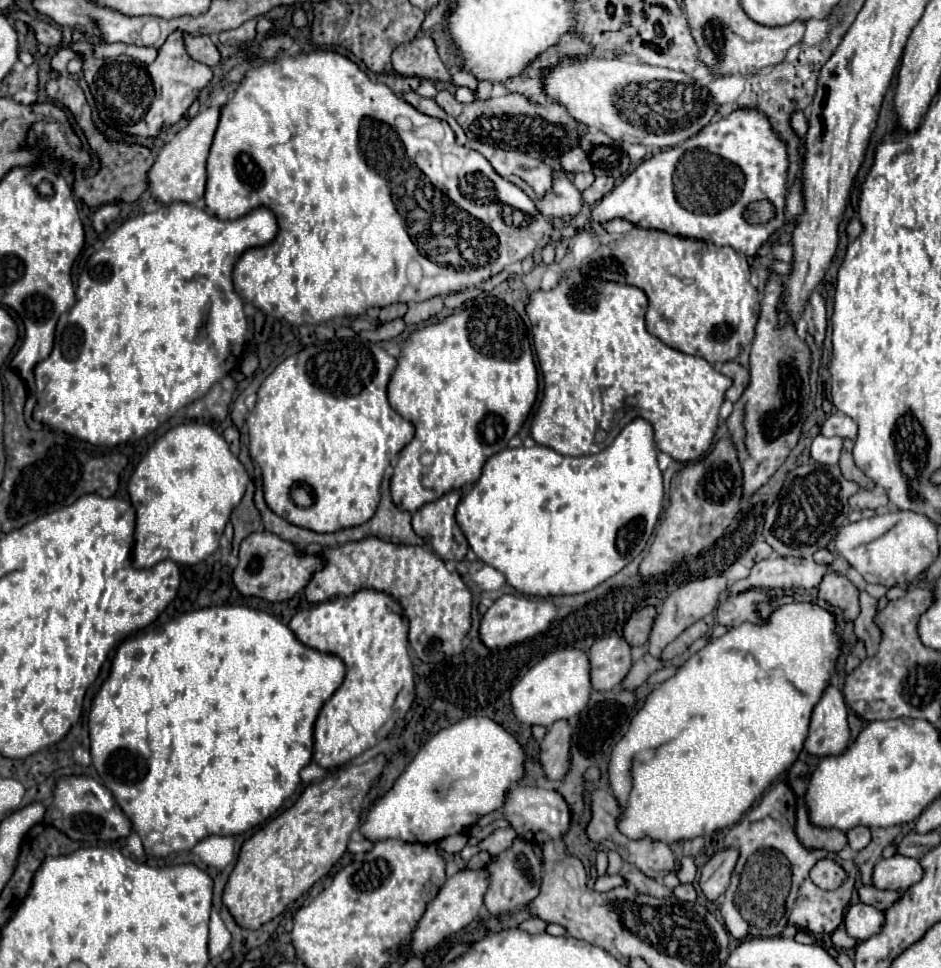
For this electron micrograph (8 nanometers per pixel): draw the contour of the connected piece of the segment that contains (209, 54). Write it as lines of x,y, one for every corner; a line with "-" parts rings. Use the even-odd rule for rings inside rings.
184,35
186,39
186,51
192,59
208,65
208,67
216,67
220,63
220,51
216,47
216,43
208,37
208,35
202,35
202,37
192,37
192,35

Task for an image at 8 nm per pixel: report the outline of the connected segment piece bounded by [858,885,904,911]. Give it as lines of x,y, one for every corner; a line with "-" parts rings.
864,885
862,891
858,891
858,895
860,895
860,901
864,901
868,905
874,905
880,911
886,911
900,899
900,895
904,895
904,891
879,890
874,885

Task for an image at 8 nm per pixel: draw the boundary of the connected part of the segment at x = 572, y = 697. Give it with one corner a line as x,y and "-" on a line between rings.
562,649
536,663
512,689
512,709
518,721
550,727
558,719
570,719
588,707
592,693
588,655
580,649

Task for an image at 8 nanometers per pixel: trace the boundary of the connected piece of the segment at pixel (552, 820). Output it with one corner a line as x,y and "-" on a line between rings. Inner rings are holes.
516,785
508,793
508,799
504,805
504,817
510,821
512,829
518,833
518,837
526,839
528,843
542,845
552,839
562,839
568,833
570,823
572,823
572,809
558,791

